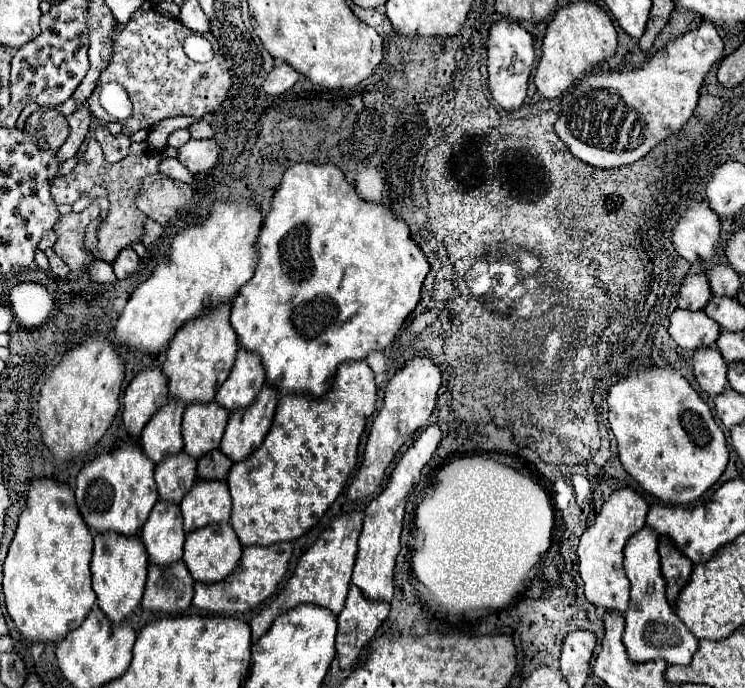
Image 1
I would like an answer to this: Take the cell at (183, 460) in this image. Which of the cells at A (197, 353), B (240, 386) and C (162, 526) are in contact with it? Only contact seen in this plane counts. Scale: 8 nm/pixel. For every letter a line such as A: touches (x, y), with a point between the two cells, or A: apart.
A: apart
B: apart
C: touches (169, 501)

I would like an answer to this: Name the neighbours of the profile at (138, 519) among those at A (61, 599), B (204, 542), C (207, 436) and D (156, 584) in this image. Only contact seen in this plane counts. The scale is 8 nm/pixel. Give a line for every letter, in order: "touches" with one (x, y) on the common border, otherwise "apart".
A: touches (81, 514)
B: apart
C: apart
D: apart

